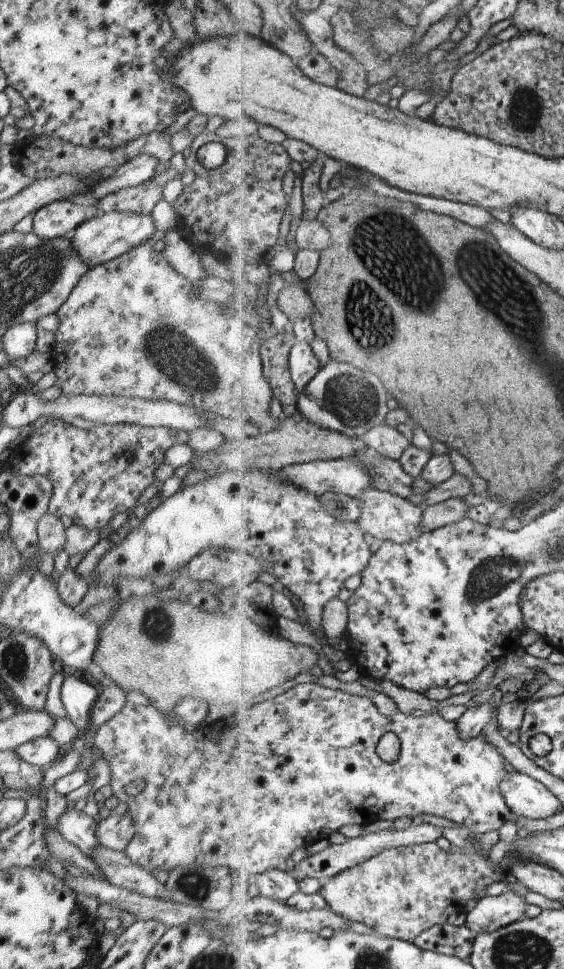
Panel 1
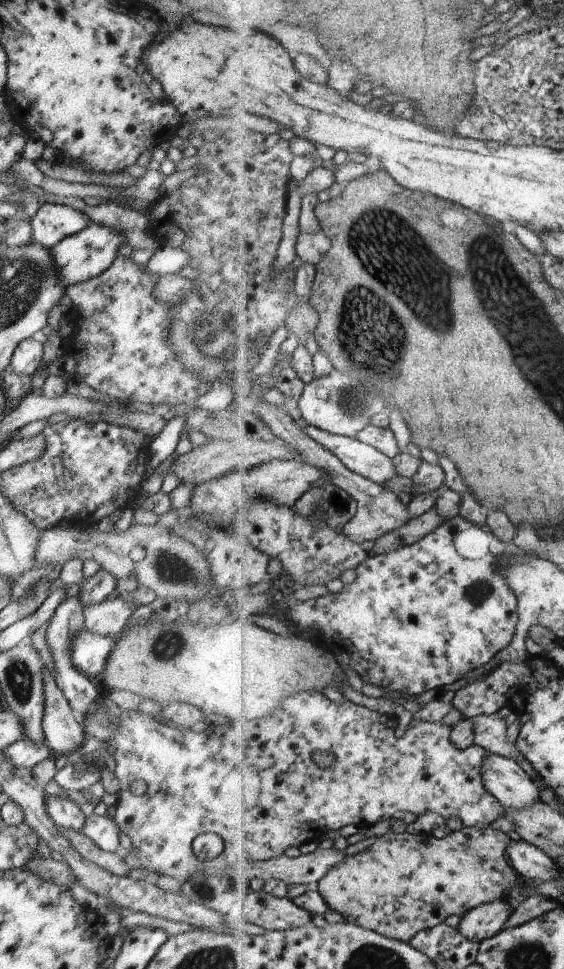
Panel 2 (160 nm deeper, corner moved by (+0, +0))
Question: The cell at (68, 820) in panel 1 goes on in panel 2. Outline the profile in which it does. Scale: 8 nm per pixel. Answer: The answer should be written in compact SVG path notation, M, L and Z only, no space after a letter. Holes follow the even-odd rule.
M48 795L44 798L44 807L47 816L54 825L79 831L84 821L84 814L75 802L69 797Z

